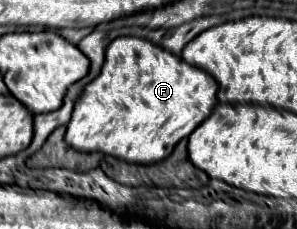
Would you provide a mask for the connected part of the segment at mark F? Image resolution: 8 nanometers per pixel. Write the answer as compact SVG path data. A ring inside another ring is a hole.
M118 37L106 49L106 61L100 75L84 87L78 103L74 105L72 119L66 129L66 143L82 153L100 151L122 159L126 163L150 165L166 159L174 147L188 137L204 119L208 119L218 103L218 83L206 71L190 67L184 59L168 53L166 49L138 37Z

